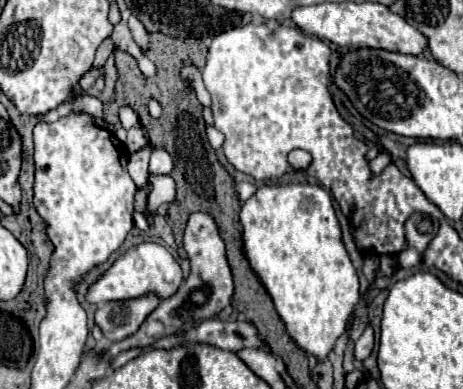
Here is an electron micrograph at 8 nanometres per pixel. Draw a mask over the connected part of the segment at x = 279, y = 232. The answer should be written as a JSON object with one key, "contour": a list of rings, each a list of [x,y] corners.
{"contour":[[[264,185],[260,187],[240,211],[242,225],[242,249],[244,255],[272,297],[280,319],[286,325],[288,335],[296,345],[314,355],[318,361],[324,361],[326,355],[334,349],[338,337],[346,333],[348,319],[352,317],[358,301],[358,275],[344,249],[340,223],[336,219],[332,199],[320,185]]]}

